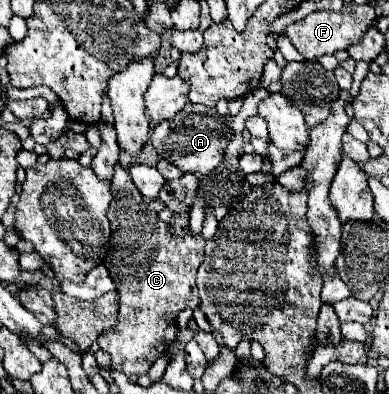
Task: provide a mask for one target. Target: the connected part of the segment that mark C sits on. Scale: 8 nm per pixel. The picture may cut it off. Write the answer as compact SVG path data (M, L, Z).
M119 162L113 174L113 202L107 218L111 222L111 240L105 266L117 284L119 292L119 320L111 330L105 330L97 344L111 354L111 368L125 376L143 376L153 362L167 354L177 340L175 318L185 308L199 306L199 293L195 276L203 262L203 238L187 234L183 240L175 240L169 226L147 208L145 198L131 182L129 170Z

